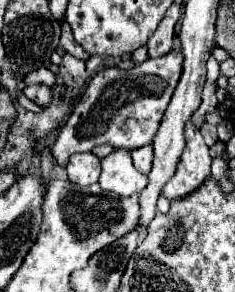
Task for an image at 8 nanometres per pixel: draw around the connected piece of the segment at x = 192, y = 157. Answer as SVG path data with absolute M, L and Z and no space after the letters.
M191 121L185 125L185 139L187 145L177 163L177 171L163 187L163 195L167 199L189 195L211 175L209 165L213 159L209 157L209 147L205 145L203 135Z

